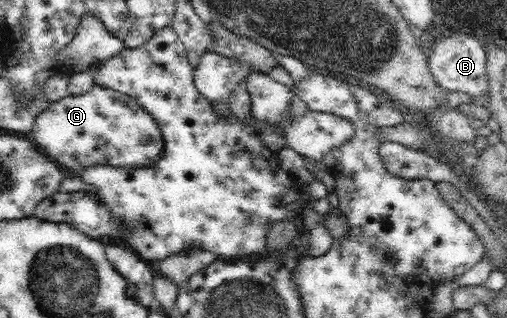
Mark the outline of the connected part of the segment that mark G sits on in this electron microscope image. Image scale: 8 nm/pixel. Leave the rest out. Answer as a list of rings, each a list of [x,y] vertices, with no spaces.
[[[96,84],[89,92],[76,95],[69,93],[60,99],[46,104],[47,107],[36,117],[32,128],[33,138],[39,144],[39,149],[57,162],[59,167],[75,171],[91,165],[107,164],[132,169],[151,166],[159,158],[164,142],[162,132],[135,97]]]

